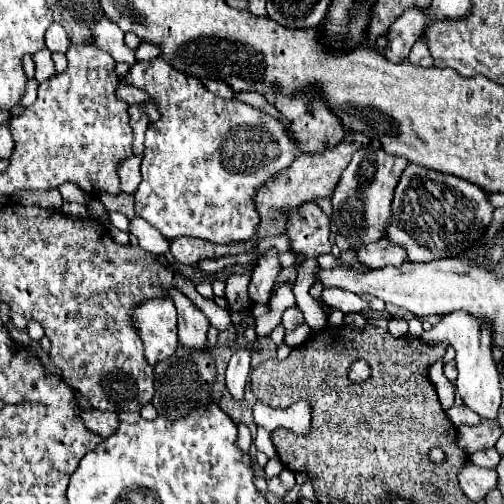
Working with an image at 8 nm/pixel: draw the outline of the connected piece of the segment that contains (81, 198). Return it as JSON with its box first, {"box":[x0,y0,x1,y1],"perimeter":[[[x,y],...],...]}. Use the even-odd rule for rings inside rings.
{"box":[58,182,92,206],"perimeter":[[[64,182],[64,184],[58,186],[58,188],[60,188],[60,194],[64,202],[75,202],[88,206],[90,200],[92,200],[92,196],[90,196],[88,192],[84,192],[80,186],[76,186],[76,184],[72,184],[72,182]]]}

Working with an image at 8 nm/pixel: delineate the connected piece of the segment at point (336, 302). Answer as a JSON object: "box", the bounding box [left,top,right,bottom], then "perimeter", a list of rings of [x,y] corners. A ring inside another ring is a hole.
{"box":[320,288,385,312],"perimeter":[[[324,288],[320,302],[328,308],[338,308],[342,312],[362,312],[362,310],[385,310],[385,303],[379,298],[369,296],[368,298],[344,292],[340,288]]]}

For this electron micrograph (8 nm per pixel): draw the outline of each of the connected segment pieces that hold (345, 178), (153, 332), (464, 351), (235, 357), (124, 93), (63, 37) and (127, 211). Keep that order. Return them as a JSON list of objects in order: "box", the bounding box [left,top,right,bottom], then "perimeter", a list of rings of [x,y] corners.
[{"box":[332,148,408,248],"perimeter":[[[364,148],[358,150],[348,168],[342,172],[342,178],[334,190],[332,206],[334,206],[334,224],[342,236],[350,242],[352,248],[366,246],[368,242],[376,242],[386,236],[386,226],[390,222],[390,204],[394,196],[394,188],[408,160],[400,156],[390,156],[382,148]]]},{"box":[134,298,178,366],"perimeter":[[[152,298],[136,306],[134,324],[144,342],[144,356],[150,366],[176,352],[178,316],[170,298]]]},{"box":[424,310,502,418],"perimeter":[[[456,310],[452,314],[444,314],[442,320],[430,332],[424,332],[424,342],[428,344],[450,342],[450,346],[456,350],[456,366],[458,366],[456,390],[458,394],[462,394],[464,404],[482,418],[496,418],[502,394],[500,394],[498,364],[492,358],[492,342],[494,342],[492,324],[468,312]]]},{"box":[226,348,250,398],"perimeter":[[[240,348],[232,354],[232,358],[228,362],[228,370],[226,370],[226,388],[230,390],[230,394],[234,398],[244,396],[244,386],[246,386],[248,374],[250,374],[250,350]]]},{"box":[118,82,154,106],"perimeter":[[[120,82],[120,86],[118,86],[118,96],[126,102],[130,102],[130,106],[132,104],[142,104],[142,102],[152,102],[154,104],[154,98],[148,94],[148,92],[144,92],[144,90],[140,90],[140,88],[136,88],[136,86],[130,86],[130,84],[124,84],[124,82]]]},{"box":[46,22,70,54],"perimeter":[[[54,22],[46,32],[46,48],[50,52],[62,52],[64,54],[68,50],[68,46],[70,46],[70,40],[68,40],[66,30]]]},{"box":[98,194,135,218],"perimeter":[[[104,194],[104,196],[98,196],[102,200],[102,204],[110,210],[110,212],[122,212],[126,218],[135,217],[134,211],[134,196],[132,194],[118,194],[118,196],[110,196],[110,194]]]}]

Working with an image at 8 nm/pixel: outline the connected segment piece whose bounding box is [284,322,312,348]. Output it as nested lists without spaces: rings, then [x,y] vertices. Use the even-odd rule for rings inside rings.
[[[302,322],[302,324],[298,324],[296,328],[292,328],[292,330],[288,330],[286,332],[286,336],[284,336],[284,344],[286,346],[300,346],[306,338],[308,338],[308,334],[310,334],[312,330],[310,330],[310,326],[306,324],[306,322]]]

